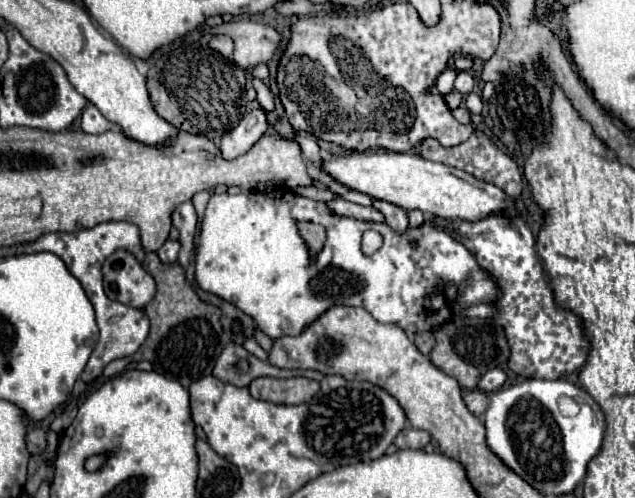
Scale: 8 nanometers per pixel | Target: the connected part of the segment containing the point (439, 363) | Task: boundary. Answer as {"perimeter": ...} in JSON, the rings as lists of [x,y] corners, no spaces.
{"perimeter":[[[463,318],[459,322],[449,322],[445,328],[435,332],[437,344],[431,350],[431,362],[445,374],[457,378],[461,388],[473,390],[481,376],[493,368],[505,368],[511,356],[511,348],[505,336],[505,330],[491,320]]]}

